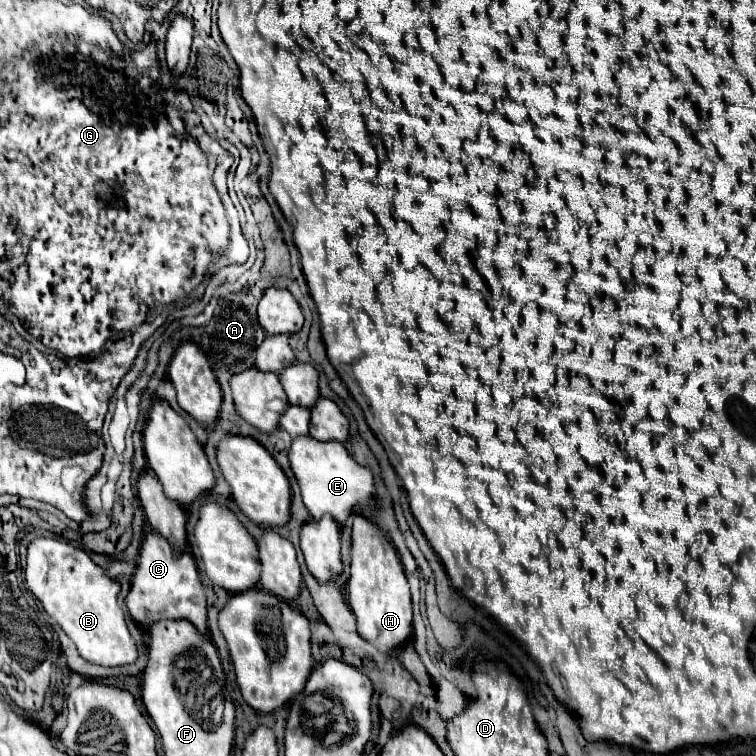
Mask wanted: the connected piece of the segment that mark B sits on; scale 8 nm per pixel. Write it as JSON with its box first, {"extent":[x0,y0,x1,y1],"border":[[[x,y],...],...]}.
{"extent":[26,538,136,668],"border":[[[36,538],[28,546],[26,586],[42,602],[48,616],[76,644],[84,660],[110,668],[136,662],[136,640],[130,636],[124,612],[118,606],[120,584],[108,578],[84,550],[62,540]]]}

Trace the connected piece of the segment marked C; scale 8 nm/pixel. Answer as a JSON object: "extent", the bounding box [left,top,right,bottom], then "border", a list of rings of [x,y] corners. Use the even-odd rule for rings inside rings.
{"extent":[126,532,208,636],"border":[[[148,532],[144,538],[132,586],[126,596],[126,606],[132,618],[144,628],[158,620],[188,620],[198,632],[202,632],[204,636],[208,634],[206,594],[192,556],[186,552],[176,554],[172,546],[156,532]]]}

